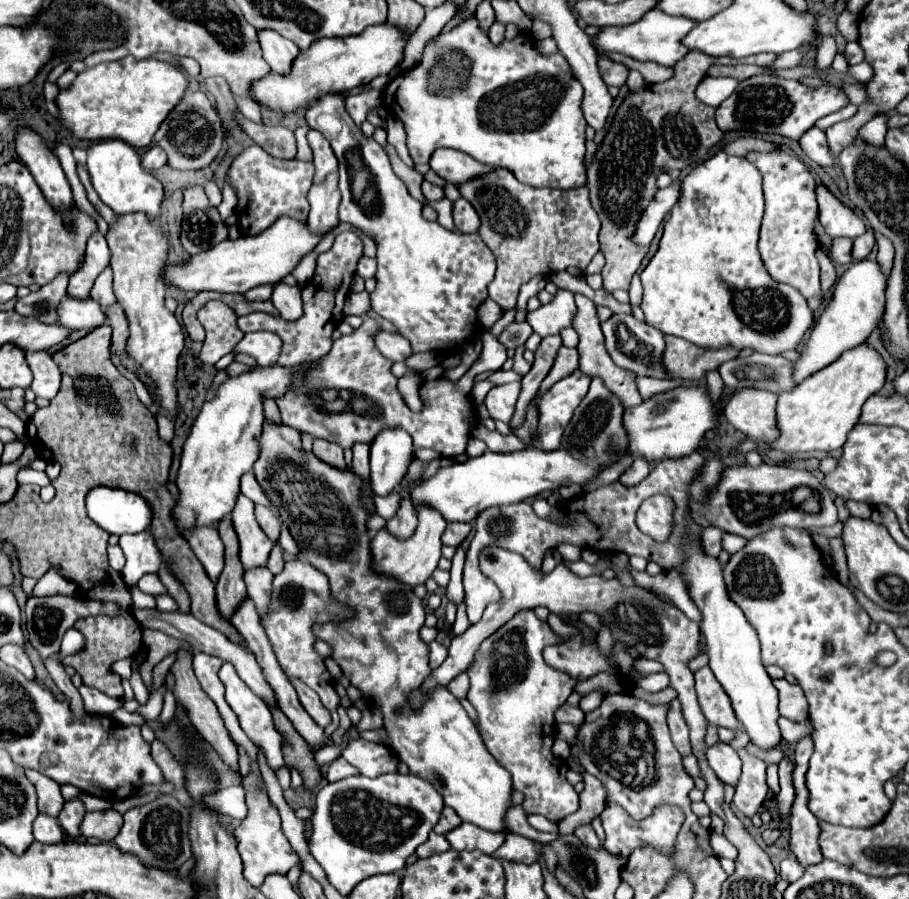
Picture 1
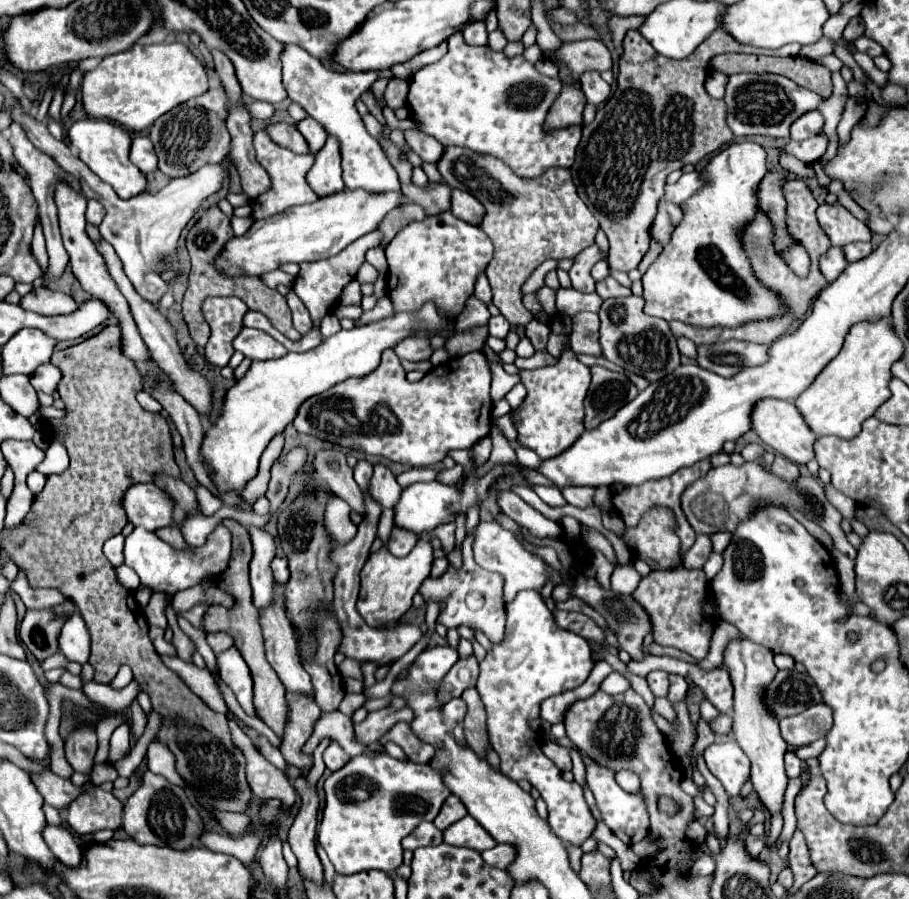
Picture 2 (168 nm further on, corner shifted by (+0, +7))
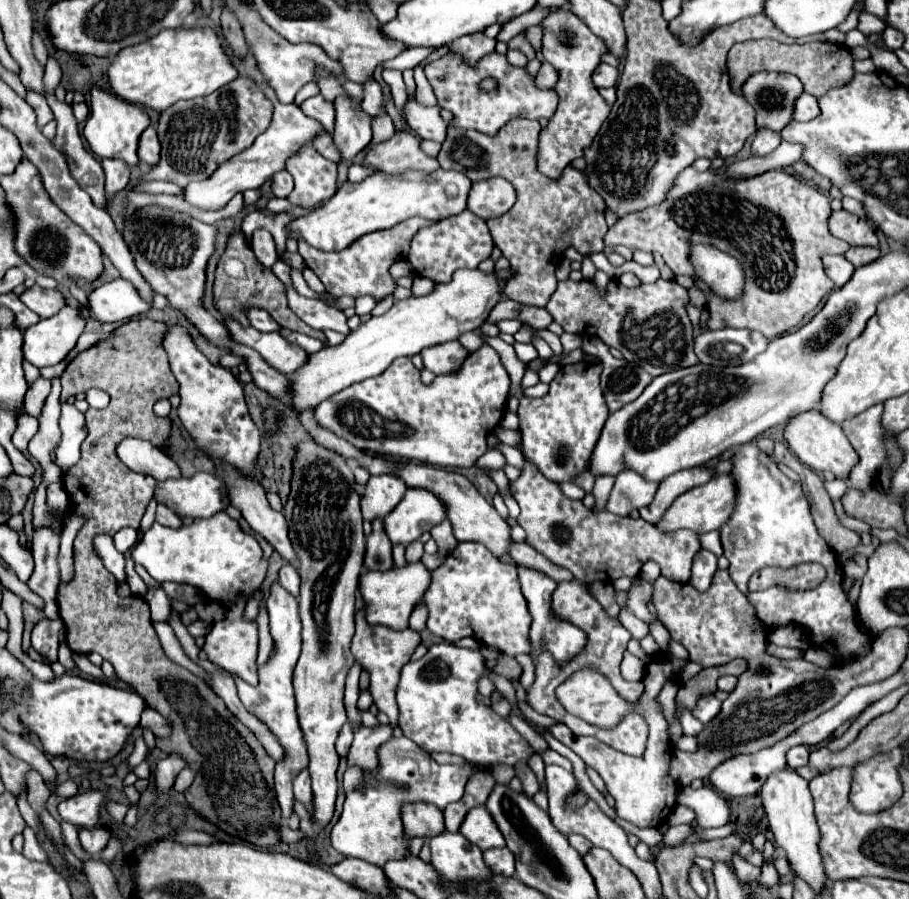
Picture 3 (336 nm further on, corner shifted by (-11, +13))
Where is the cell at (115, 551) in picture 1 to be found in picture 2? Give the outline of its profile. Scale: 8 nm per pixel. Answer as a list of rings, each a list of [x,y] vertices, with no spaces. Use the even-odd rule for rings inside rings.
[[[114,535],[104,543],[104,555],[108,557],[108,561],[118,567],[124,563],[124,537],[122,535]]]

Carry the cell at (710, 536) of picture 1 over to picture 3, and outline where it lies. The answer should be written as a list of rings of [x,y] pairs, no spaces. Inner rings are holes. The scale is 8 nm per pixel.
[[[701,549],[695,559],[693,559],[693,569],[691,569],[691,585],[697,591],[707,591],[711,587],[711,579],[717,571],[717,557],[711,551]]]

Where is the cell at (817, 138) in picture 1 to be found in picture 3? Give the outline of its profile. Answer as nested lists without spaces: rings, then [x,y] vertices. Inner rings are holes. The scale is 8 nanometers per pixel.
[[[809,93],[799,95],[799,99],[795,101],[795,109],[793,109],[793,119],[795,121],[809,121],[813,117],[819,115],[819,107],[817,107],[817,99]]]

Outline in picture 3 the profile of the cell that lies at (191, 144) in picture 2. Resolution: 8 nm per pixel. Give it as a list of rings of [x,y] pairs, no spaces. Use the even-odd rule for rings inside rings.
[[[237,77],[207,97],[179,101],[167,107],[167,111],[161,111],[157,125],[161,161],[141,179],[171,181],[179,187],[185,187],[191,181],[207,179],[221,163],[251,147],[255,137],[269,127],[271,115],[273,103],[263,95],[251,77]]]

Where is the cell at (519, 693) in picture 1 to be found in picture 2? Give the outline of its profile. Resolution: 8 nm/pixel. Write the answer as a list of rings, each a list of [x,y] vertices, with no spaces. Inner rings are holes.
[[[520,591],[512,603],[506,605],[506,631],[504,639],[500,643],[492,643],[492,647],[486,651],[486,657],[480,661],[480,675],[476,681],[476,689],[486,705],[486,727],[490,735],[490,743],[494,751],[500,755],[500,771],[514,781],[526,779],[540,791],[540,797],[546,801],[548,807],[548,823],[550,829],[564,841],[572,845],[582,845],[590,833],[594,831],[594,817],[584,801],[582,787],[576,781],[566,781],[562,777],[562,771],[556,767],[554,761],[550,761],[540,747],[542,733],[530,727],[532,719],[540,717],[540,703],[548,697],[554,697],[558,693],[564,693],[566,689],[576,689],[586,681],[586,677],[592,671],[592,661],[590,661],[590,647],[588,643],[562,627],[556,625],[554,615],[542,601],[538,591]]]

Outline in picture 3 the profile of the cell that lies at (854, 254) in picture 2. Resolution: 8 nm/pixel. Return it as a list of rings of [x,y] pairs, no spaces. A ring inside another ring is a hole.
[[[851,247],[845,253],[847,259],[851,259],[851,263],[855,267],[863,267],[867,263],[873,263],[875,259],[879,259],[879,249],[877,247]]]

